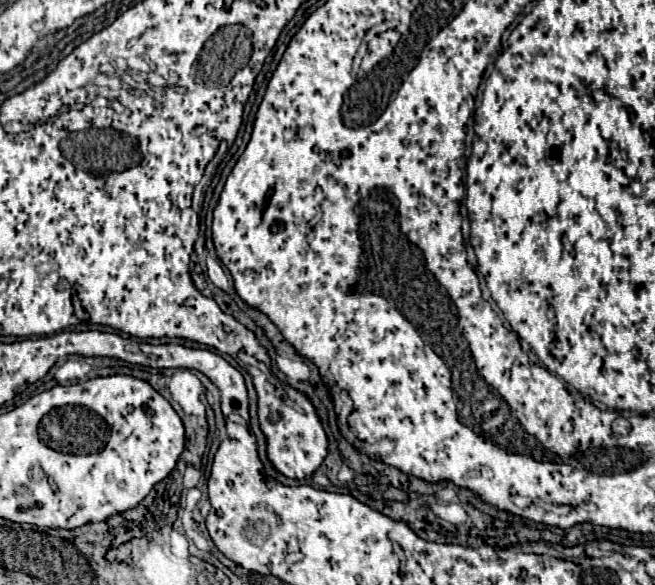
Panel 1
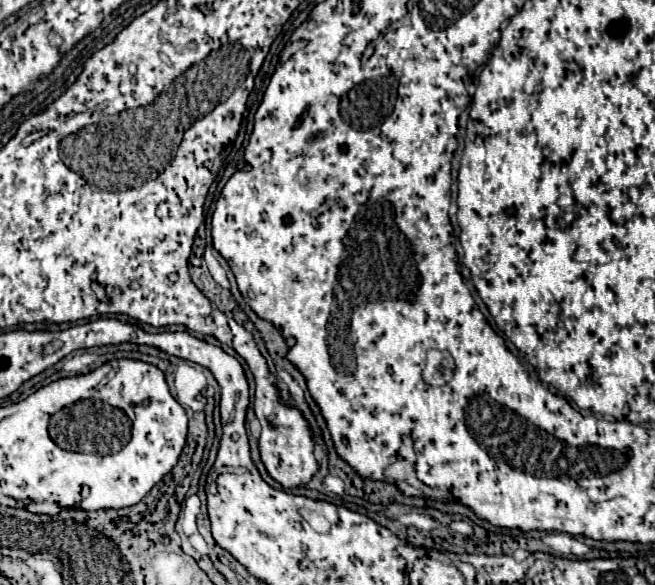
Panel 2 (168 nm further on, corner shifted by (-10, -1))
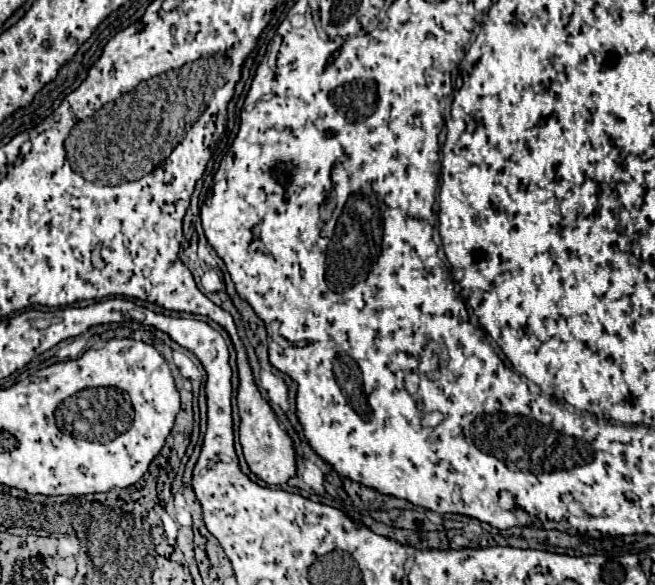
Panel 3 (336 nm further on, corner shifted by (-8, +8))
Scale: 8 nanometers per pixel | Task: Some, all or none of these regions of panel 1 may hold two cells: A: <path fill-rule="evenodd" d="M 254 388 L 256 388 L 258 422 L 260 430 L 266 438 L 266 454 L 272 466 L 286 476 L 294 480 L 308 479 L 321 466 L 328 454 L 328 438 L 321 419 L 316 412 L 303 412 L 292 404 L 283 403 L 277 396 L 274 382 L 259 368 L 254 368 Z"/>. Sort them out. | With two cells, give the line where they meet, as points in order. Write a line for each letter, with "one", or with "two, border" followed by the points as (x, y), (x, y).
A: one

